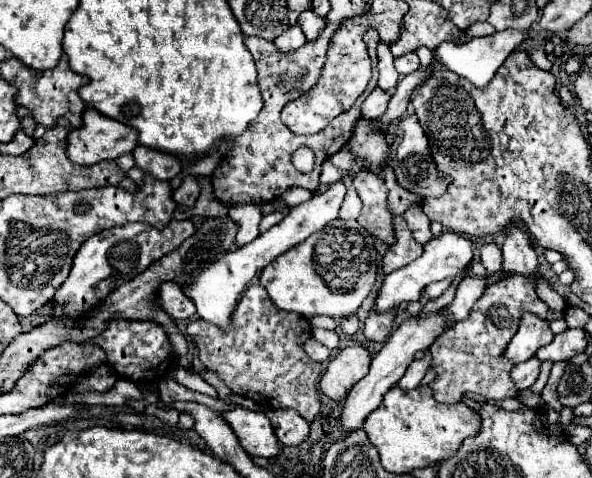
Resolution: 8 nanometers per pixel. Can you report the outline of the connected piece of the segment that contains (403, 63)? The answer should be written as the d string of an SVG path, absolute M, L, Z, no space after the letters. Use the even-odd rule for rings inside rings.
M407 52L407 54L399 56L399 58L395 58L395 68L397 68L397 72L399 72L401 76L417 70L417 68L419 68L419 58L417 58L417 54L415 54L415 52Z

